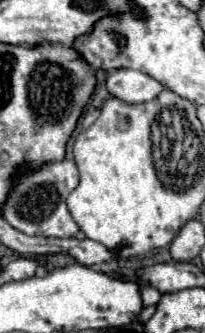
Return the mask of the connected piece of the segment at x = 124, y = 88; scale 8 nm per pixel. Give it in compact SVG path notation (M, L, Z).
M117 70L107 76L107 90L129 104L141 104L157 98L165 86L139 70Z

